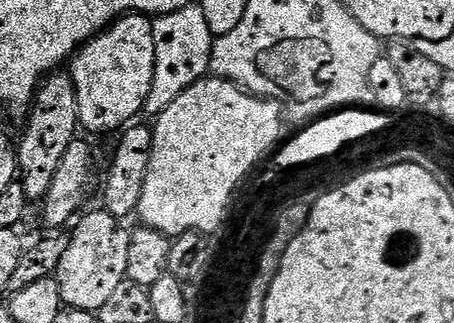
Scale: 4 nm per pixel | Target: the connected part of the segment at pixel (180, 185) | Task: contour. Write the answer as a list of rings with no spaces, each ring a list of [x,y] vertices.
[[[205,76],[186,88],[186,92],[182,92],[182,96],[178,96],[178,100],[174,100],[174,104],[167,106],[155,119],[152,131],[154,148],[150,168],[146,172],[146,184],[142,188],[139,221],[169,236],[193,232],[211,236],[216,229],[219,231],[225,225],[222,220],[224,201],[235,195],[241,183],[248,178],[247,174],[277,149],[280,114],[282,107],[279,102],[258,98],[224,78]]]

